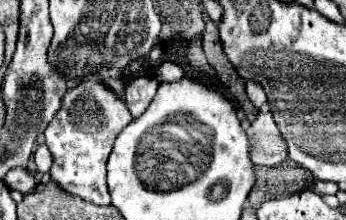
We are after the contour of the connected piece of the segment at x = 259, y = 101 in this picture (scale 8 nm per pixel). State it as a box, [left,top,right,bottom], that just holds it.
[246,81,266,107]

